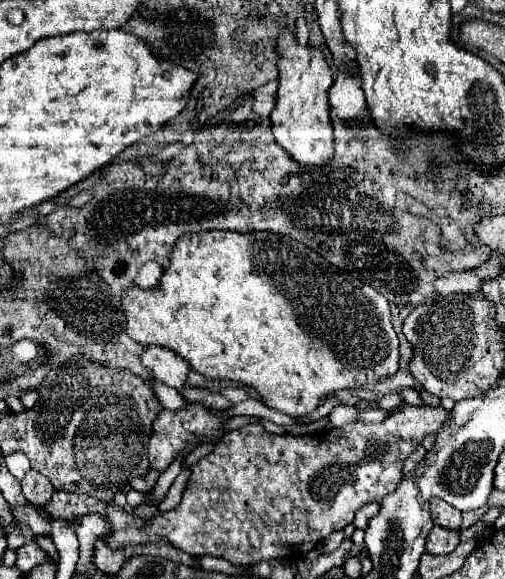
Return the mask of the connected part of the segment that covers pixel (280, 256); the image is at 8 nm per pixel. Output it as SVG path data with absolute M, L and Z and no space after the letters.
M209 230L209 232L199 232L199 234L185 234L177 240L173 252L171 252L171 264L161 276L161 286L153 290L143 290L139 286L131 288L125 292L123 298L123 308L127 316L127 334L137 340L141 346L161 346L167 350L173 350L175 354L183 356L191 368L207 378L217 378L217 380L233 380L239 384L247 384L255 388L261 396L261 402L269 408L281 410L287 416L303 416L311 410L315 410L323 398L335 394L337 390L343 388L357 388L365 384L377 384L383 382L385 378L393 376L399 368L399 338L393 330L391 322L391 312L387 300L373 290L369 284L361 284L349 276L347 284L347 274L339 270L337 266L329 264L323 256L317 252L309 250L305 244L291 240L289 236L273 234L273 232L249 232L249 234L239 234L239 232L221 232L221 230Z

